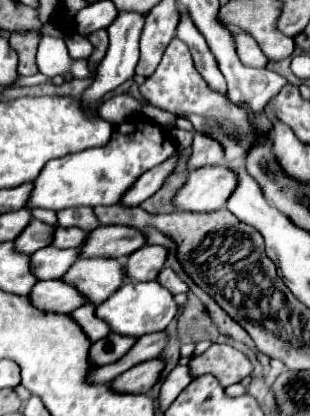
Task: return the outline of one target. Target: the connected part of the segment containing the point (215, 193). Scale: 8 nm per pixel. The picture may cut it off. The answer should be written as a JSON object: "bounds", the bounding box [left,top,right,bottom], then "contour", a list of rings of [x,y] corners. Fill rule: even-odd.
{"bounds":[174,165,238,213],"contour":[[[208,165],[194,169],[186,181],[186,187],[178,191],[174,205],[178,209],[190,209],[196,213],[208,213],[224,207],[228,197],[238,187],[238,177],[228,165]]]}

